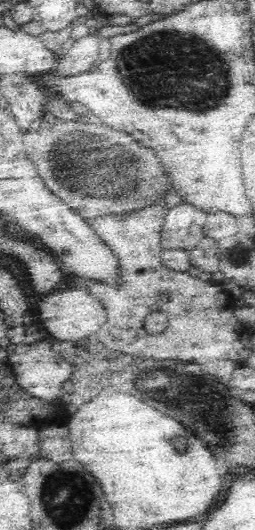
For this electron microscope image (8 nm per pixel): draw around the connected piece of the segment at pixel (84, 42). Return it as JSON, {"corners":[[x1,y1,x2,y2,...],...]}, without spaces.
{"corners":[[95,35,81,37,59,58,59,63,53,66,51,72,71,78,71,76,81,76,85,72,93,71,94,66,100,62,99,42]]}

